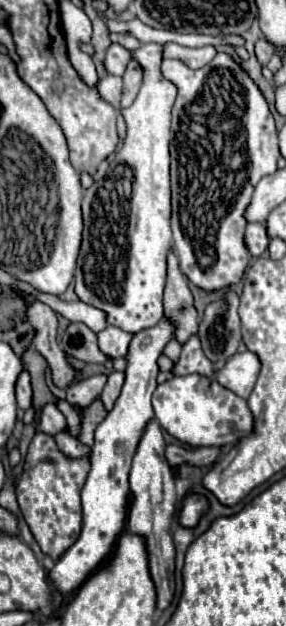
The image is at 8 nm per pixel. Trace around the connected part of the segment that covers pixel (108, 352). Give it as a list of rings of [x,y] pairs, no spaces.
[[[107,326],[97,334],[99,350],[109,358],[121,358],[127,354],[127,346],[131,342],[133,334],[127,334],[125,330],[119,330],[117,326]]]

